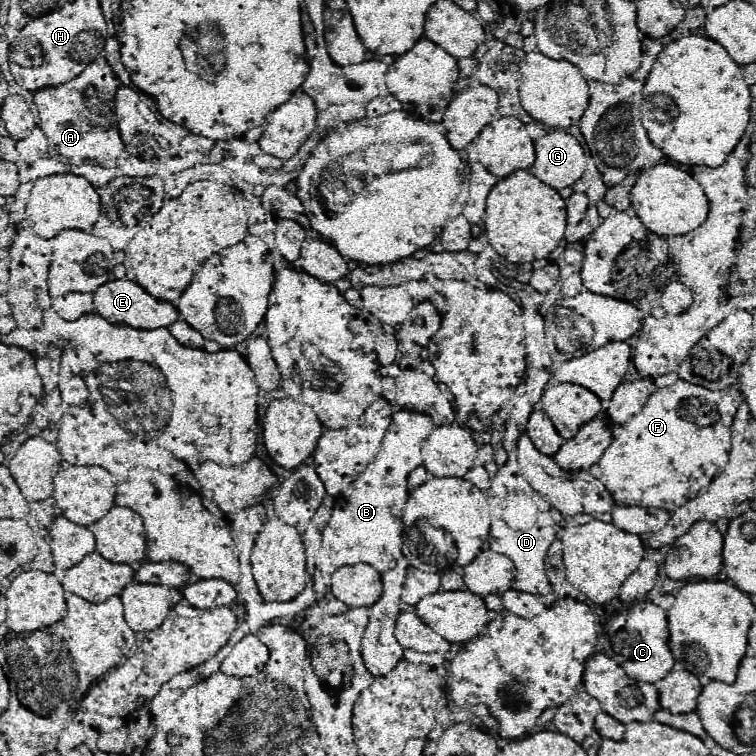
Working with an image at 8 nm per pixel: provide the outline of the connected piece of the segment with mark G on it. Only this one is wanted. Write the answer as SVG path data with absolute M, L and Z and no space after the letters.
M551 129L537 141L533 175L553 187L569 187L585 173L585 153L577 139L565 129Z

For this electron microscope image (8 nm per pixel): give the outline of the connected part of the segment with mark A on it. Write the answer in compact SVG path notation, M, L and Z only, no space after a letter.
M103 59L91 61L81 75L65 85L43 87L33 93L39 127L49 139L49 157L67 167L81 167L85 163L95 167L117 167L127 159L125 145L115 125L115 75Z

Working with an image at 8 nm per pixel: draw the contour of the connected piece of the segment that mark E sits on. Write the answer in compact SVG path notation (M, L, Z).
M115 279L97 287L93 293L93 307L95 313L99 313L109 323L123 323L133 329L169 329L179 319L179 313L173 303L159 301L147 295L141 285L127 279Z

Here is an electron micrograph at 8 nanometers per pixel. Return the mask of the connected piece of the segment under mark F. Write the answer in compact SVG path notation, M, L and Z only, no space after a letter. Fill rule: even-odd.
M675 381L659 389L641 413L615 425L613 441L597 463L603 485L623 507L639 505L675 511L701 495L727 465L731 451L729 425L739 405L741 395L733 387L709 391Z

